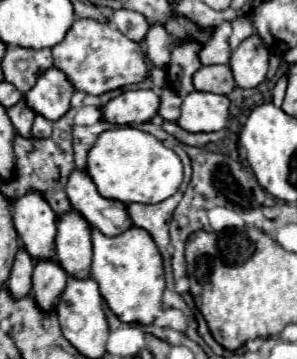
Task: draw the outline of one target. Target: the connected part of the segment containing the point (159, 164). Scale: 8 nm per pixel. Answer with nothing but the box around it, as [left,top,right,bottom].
[86,127,184,205]

